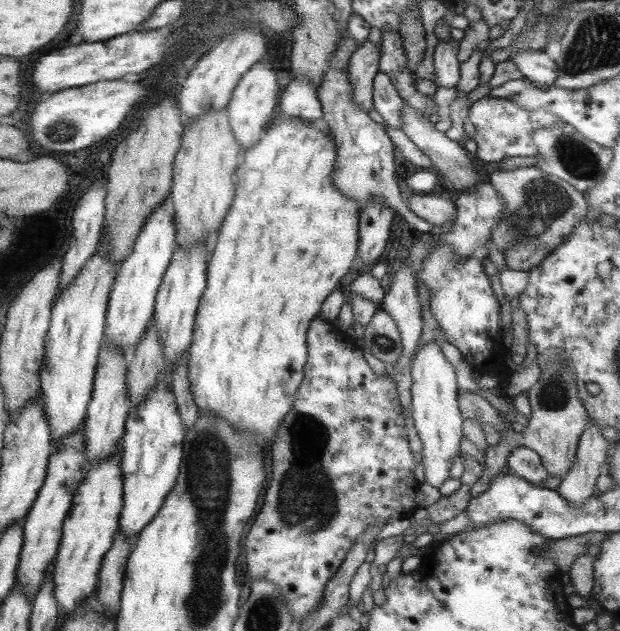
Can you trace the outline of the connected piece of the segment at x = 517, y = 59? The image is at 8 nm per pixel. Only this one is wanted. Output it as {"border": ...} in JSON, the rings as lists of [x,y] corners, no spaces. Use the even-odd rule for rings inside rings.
{"border":[[[544,51],[516,52],[509,58],[524,79],[547,86],[552,85],[556,80],[556,63],[553,57]]]}

